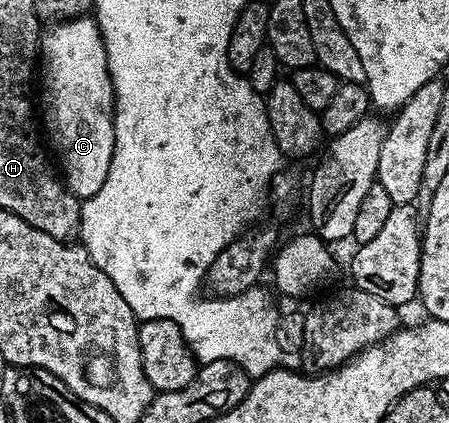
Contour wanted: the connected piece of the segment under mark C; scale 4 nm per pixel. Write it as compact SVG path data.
M93 17L55 21L49 28L40 38L44 62L46 58L46 67L40 70L40 122L45 137L48 142L50 137L58 153L57 165L66 186L78 199L85 200L100 192L112 164L114 85L108 72L102 33Z

